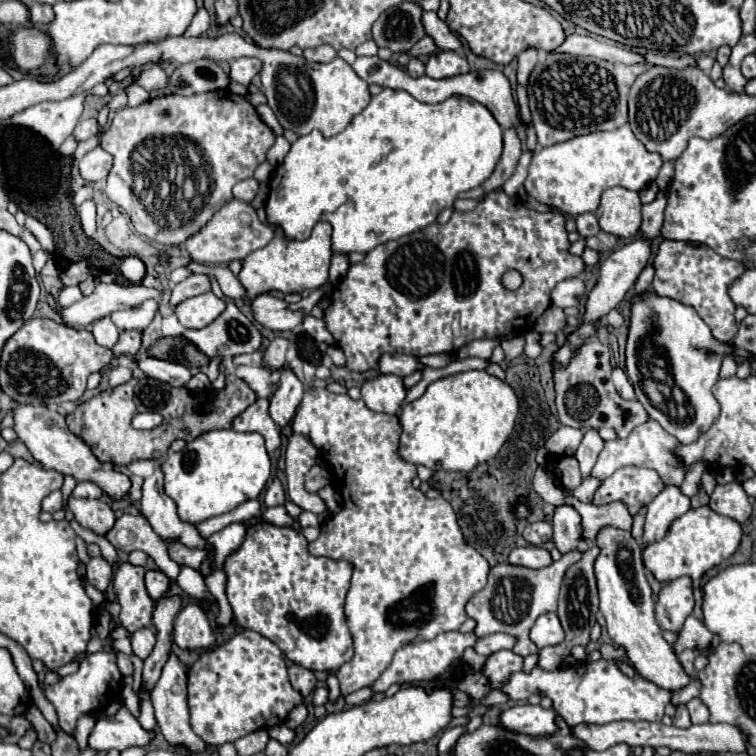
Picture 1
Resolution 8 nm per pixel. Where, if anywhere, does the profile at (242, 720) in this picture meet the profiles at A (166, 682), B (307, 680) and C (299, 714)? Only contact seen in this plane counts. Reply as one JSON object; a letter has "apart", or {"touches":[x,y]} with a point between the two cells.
{"A":{"touches":[189,713]},"B":{"touches":[290,682]},"C":{"touches":[292,710]}}

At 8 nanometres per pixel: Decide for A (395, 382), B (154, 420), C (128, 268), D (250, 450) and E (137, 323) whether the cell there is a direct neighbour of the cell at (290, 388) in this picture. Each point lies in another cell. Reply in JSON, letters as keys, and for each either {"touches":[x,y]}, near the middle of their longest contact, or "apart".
{"A":"apart","B":"apart","C":"apart","D":"apart","E":"apart"}

